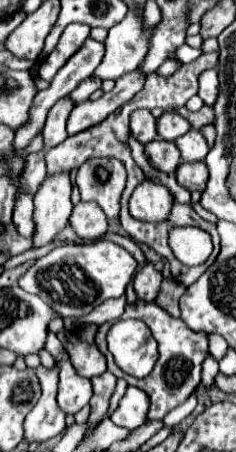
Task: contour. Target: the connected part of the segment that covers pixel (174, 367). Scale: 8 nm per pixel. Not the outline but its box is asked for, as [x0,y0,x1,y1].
[95,300,209,420]

